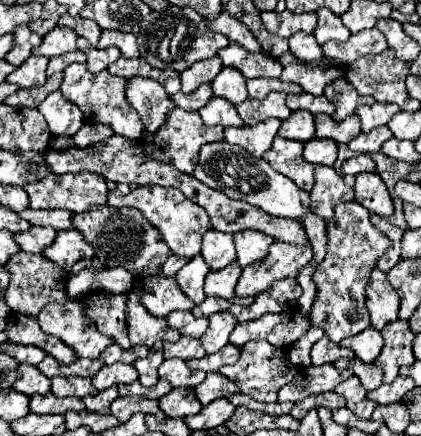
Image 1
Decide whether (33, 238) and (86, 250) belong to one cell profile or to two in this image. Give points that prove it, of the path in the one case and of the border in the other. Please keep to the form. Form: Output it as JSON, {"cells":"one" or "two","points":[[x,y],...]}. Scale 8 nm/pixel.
{"cells":"two","points":[[43,255],[43,252],[47,248],[49,248],[49,246],[51,246],[51,244],[53,244],[53,242],[55,241],[58,231]]}

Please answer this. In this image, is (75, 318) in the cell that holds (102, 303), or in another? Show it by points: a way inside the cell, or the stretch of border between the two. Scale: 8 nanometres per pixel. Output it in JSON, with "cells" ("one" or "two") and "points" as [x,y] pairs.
{"cells":"two","points":[[82,305],[85,307],[86,317],[93,320],[99,332],[113,338],[115,343]]}

